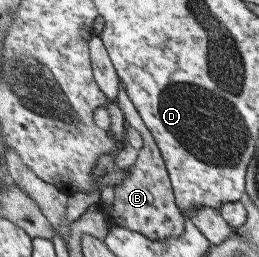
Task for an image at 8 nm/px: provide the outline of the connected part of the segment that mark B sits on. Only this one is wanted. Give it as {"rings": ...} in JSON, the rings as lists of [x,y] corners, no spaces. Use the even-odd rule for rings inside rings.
{"rings":[[[120,85],[120,94],[115,103],[124,111],[126,125],[133,127],[141,135],[143,146],[138,149],[138,154],[133,166],[125,169],[126,178],[122,183],[115,185],[116,201],[113,205],[102,205],[103,211],[110,219],[110,225],[121,226],[131,231],[140,233],[147,239],[167,239],[179,237],[184,233],[185,219],[177,207],[171,181],[168,178],[164,160],[156,146],[151,132],[144,126],[140,115],[136,112],[132,100],[125,93],[125,86]]]}

